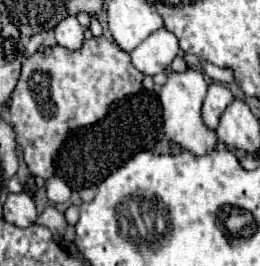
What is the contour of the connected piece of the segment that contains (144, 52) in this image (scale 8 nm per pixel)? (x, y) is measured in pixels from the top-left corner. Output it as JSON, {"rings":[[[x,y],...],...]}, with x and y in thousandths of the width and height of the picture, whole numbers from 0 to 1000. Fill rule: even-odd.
{"rings":[[[619,105],[588,120],[558,158],[542,158],[496,211],[535,271],[596,286],[627,271],[673,226],[681,203],[688,203],[681,143],[650,113]]]}

